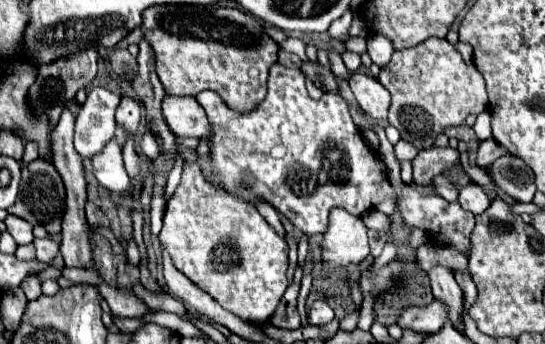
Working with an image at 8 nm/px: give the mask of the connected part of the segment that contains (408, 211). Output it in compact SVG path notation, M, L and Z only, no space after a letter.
M349 106L349 111L358 128L362 130L371 129L379 138L379 154L387 166L389 181L397 188L397 206L399 206L399 212L401 212L405 224L407 224L407 226L415 226L415 228L425 228L435 242L439 242L439 244L451 244L451 246L455 246L457 250L469 254L469 234L471 234L473 222L475 222L475 220L473 220L473 214L467 212L467 210L463 210L457 202L447 202L447 200L441 198L441 196L421 194L421 192L413 190L411 186L403 184L400 178L400 163L395 156L394 146L387 139L385 129L377 124L366 122L357 108Z

